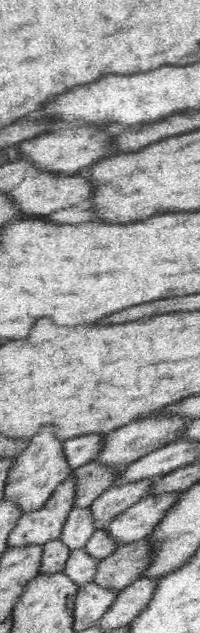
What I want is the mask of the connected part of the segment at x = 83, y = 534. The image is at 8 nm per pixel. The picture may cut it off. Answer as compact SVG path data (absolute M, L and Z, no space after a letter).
M74 507L68 514L68 520L66 520L59 538L70 547L70 550L82 549L82 546L92 538L96 529L90 507Z

